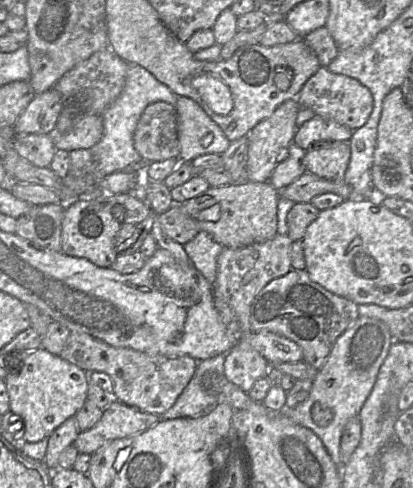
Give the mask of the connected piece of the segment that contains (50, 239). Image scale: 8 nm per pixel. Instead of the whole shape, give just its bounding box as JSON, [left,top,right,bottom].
[15,204,65,251]

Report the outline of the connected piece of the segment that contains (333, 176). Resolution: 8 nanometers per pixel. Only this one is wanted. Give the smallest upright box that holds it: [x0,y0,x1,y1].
[304,141,351,181]

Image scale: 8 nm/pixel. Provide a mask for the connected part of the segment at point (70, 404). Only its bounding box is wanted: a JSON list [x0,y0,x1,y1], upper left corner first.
[5,346,89,443]

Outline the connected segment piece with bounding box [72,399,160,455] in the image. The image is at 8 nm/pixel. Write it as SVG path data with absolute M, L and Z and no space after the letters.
M113 400L101 419L89 430L78 433L74 447L80 454L92 455L103 444L144 432L160 421L160 416Z

